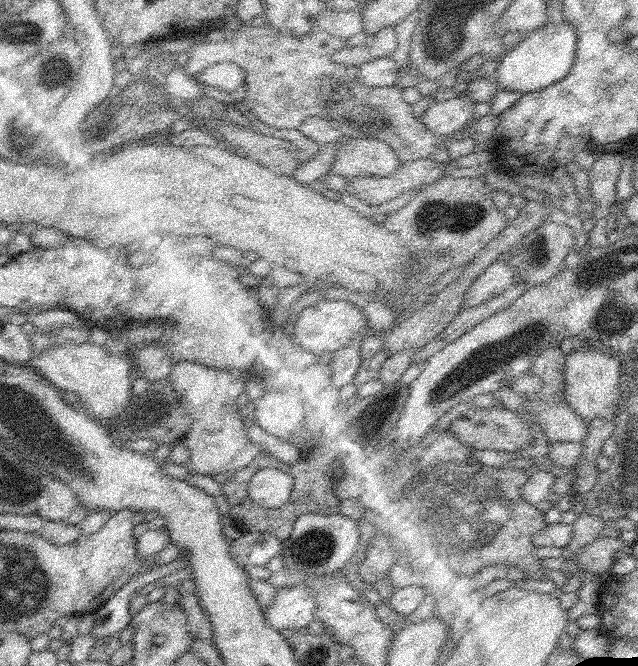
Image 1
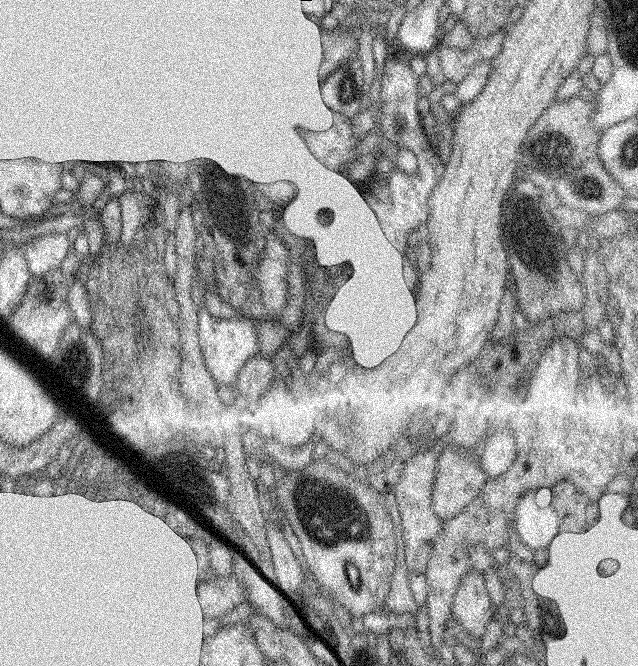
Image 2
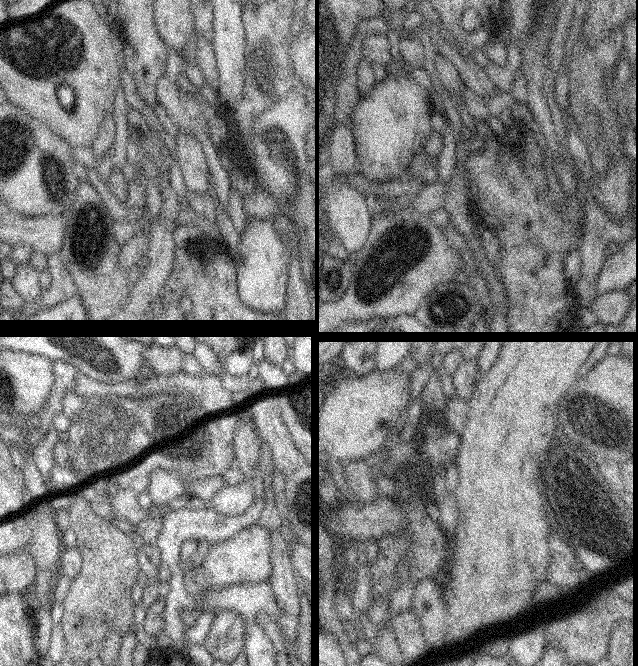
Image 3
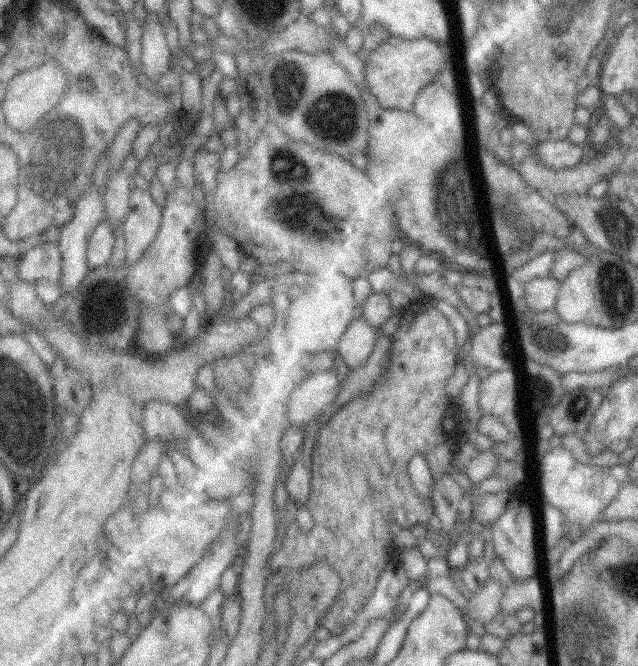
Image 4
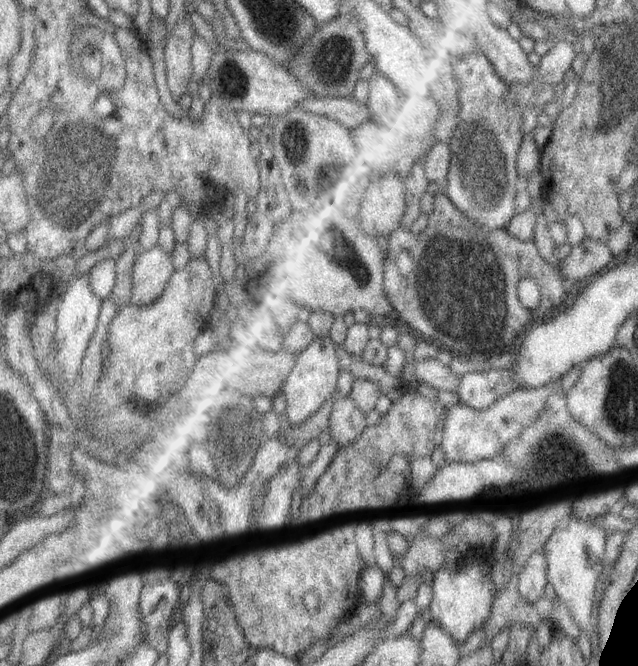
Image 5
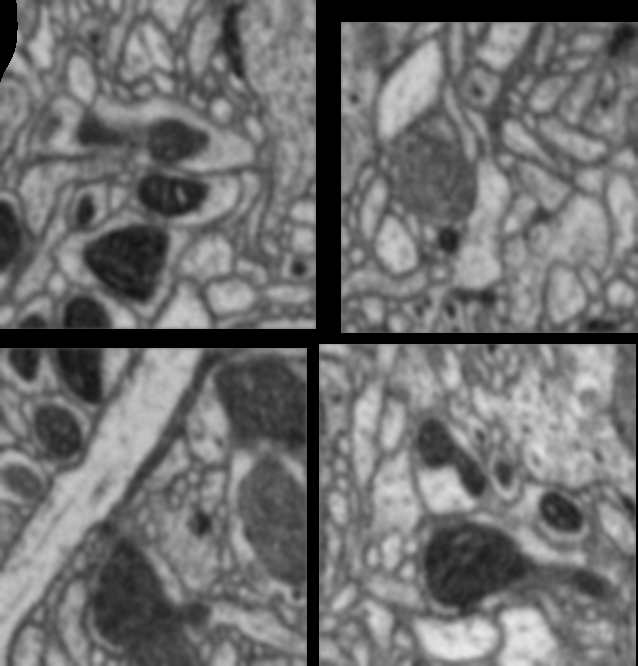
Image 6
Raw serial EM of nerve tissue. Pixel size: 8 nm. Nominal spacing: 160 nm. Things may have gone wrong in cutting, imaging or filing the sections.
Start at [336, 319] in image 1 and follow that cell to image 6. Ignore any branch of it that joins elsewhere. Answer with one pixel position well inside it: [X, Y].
[394, 248]

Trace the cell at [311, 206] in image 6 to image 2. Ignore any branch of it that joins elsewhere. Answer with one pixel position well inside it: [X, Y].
[258, 373]

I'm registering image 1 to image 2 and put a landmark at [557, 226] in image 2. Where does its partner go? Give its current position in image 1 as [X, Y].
[92, 85]

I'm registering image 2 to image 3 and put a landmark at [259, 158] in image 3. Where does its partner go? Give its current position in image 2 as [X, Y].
[547, 611]

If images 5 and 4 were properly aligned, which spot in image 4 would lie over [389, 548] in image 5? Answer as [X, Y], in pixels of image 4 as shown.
[435, 509]

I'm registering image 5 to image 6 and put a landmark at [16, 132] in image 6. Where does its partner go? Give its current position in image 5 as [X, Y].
[608, 567]

